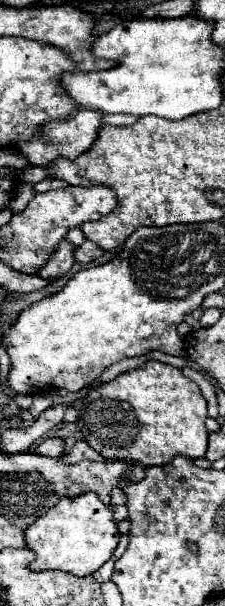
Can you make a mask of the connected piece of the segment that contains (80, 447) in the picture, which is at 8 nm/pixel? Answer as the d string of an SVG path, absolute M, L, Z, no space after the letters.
M84 440L76 442L70 452L66 454L66 462L80 462L80 460L100 460L100 454L96 454Z

